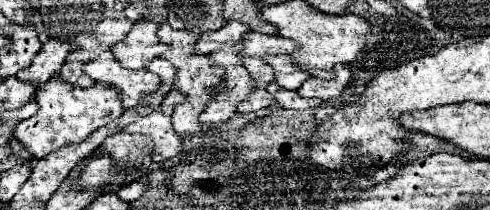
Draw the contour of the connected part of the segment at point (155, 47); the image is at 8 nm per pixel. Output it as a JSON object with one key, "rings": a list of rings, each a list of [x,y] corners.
{"rings":[[[136,22],[126,36],[126,40],[112,48],[118,62],[130,70],[144,68],[150,60],[162,56],[170,46],[160,42],[156,30],[160,28],[158,22]]]}

